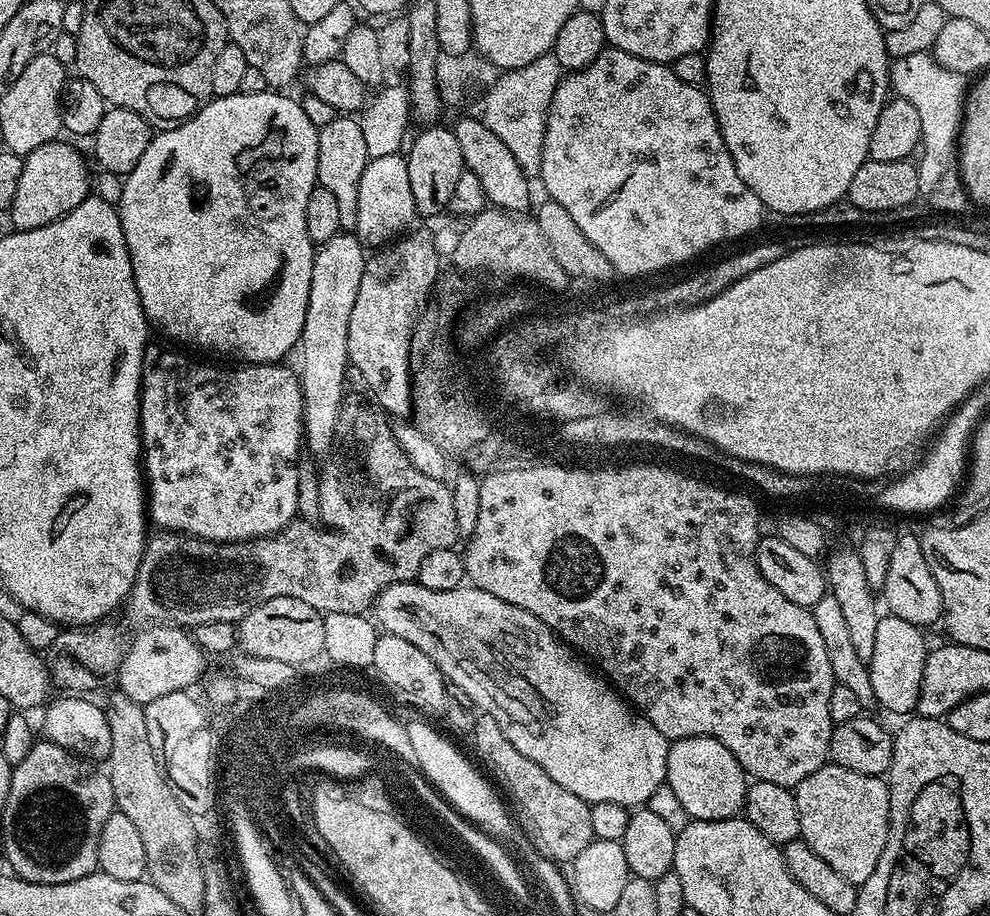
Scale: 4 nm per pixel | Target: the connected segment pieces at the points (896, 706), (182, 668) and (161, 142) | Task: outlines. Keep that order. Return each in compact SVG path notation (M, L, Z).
M884 614L878 622L874 658L866 662L870 674L870 686L874 686L876 704L900 716L899 718L907 717L916 710L918 690L922 686L922 670L926 666L926 658L930 651L930 644L924 641L924 635L920 627L906 622L906 618Z
M152 626L147 631L148 636L140 636L137 640L135 637L129 643L118 671L119 691L143 705L154 702L154 698L162 698L162 694L191 689L191 684L199 682L206 659L204 649L196 645L195 639L183 627Z
M276 90L258 94L239 91L234 96L217 96L209 100L195 116L165 127L168 128L165 132L157 131L150 146L146 146L146 154L138 158L138 166L123 177L124 189L118 205L122 234L126 234L134 282L149 321L155 316L186 316L186 322L216 322L218 326L204 326L210 328L204 332L204 340L214 340L214 330L230 330L232 316L306 316L314 255L314 245L306 230L306 202L318 184L318 128L311 124L299 99L291 100L284 95L288 94Z

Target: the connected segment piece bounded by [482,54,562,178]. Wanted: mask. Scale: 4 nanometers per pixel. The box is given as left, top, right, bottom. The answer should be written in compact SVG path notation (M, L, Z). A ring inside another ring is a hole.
M551 54L534 58L521 68L509 68L501 71L492 84L488 98L484 102L482 119L484 124L506 145L506 150L514 154L518 166L522 166L525 176L539 177L542 166L542 150L548 129L548 111L554 98L554 90L562 79L562 69L558 58Z

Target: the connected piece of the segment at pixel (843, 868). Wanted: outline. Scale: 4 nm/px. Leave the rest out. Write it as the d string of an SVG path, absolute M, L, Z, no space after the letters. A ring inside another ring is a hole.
M826 763L810 778L796 785L796 801L800 815L800 836L826 862L826 866L838 870L846 882L862 885L878 858L888 837L888 819L890 818L890 794L887 779L878 776L858 774L846 770L834 763Z

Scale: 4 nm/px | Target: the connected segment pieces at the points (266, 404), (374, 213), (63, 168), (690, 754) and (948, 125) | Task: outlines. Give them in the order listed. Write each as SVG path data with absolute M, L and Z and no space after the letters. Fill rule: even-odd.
M152 342L152 343L149 343L149 345L148 345L148 347L147 347L147 348L145 348L145 349L144 349L144 374L143 374L143 376L141 376L141 377L140 377L140 443L141 443L141 445L142 445L142 464L143 464L143 467L144 467L144 468L145 468L145 469L146 469L146 508L147 508L147 511L148 511L148 512L149 512L149 513L150 513L150 520L151 520L151 523L152 523L152 520L153 520L153 522L154 522L154 523L156 523L156 524L157 524L157 526L158 526L158 527L156 527L156 528L157 528L157 529L160 529L160 530L171 530L171 531L174 531L174 532L178 532L178 533L183 533L183 534L184 534L184 536L186 536L186 537L191 537L191 538L195 538L195 539L198 539L198 540L204 540L204 541L215 541L215 542L233 542L233 541L245 541L245 540L254 540L254 539L256 539L256 537L258 537L258 536L273 536L273 535L274 535L274 534L275 534L275 533L276 533L276 532L280 532L280 531L281 531L281 530L283 530L283 528L284 528L284 527L286 527L286 525L287 525L287 524L290 524L290 523L292 523L292 521L293 521L293 520L295 520L295 519L297 519L297 516L298 516L298 512L296 512L296 507L298 507L298 506L299 506L299 504L300 504L300 472L299 472L299 470L298 470L298 469L296 469L296 463L298 463L298 462L299 462L299 460L300 460L300 448L301 448L301 452L302 452L302 445L303 445L303 444L304 444L304 443L305 443L305 439L304 439L304 394L303 394L303 392L301 392L301 391L300 391L300 382L299 382L299 379L297 379L297 377L296 377L296 376L295 376L295 375L293 375L293 373L292 373L292 376L291 376L291 374L290 374L290 373L288 373L288 372L287 372L287 370L286 370L286 369L284 369L284 368L280 368L280 367L284 367L284 366L281 366L281 365L280 365L280 364L279 364L279 363L274 363L274 364L246 364L246 363L241 363L241 364L240 364L240 365L239 365L239 366L232 366L232 367L236 367L236 368L215 368L215 366L214 366L214 365L212 365L212 364L195 364L195 362L194 362L194 361L192 361L192 360L191 360L191 358L190 358L190 357L188 357L188 356L183 356L183 354L184 354L184 355L188 355L188 354L185 354L185 353L184 353L184 352L183 352L183 351L180 351L180 352L171 352L171 350L170 350L170 349L168 349L168 348L159 348L159 346L158 346L158 345L156 345L156 342Z
M403 155L387 156L369 160L366 170L362 174L362 182L358 182L358 214L356 215L355 231L365 245L373 241L381 246L387 245L412 219L417 219L418 213L414 206L414 194L410 190L410 170L407 159Z
M63 139L52 140L46 146L38 146L28 156L24 157L22 178L18 181L18 194L14 194L14 202L10 209L12 215L11 227L16 230L34 230L38 226L46 226L74 210L90 195L90 174L84 165L84 160L68 144L63 144Z
M705 736L682 738L669 743L666 783L670 790L674 790L678 802L682 802L682 810L686 810L692 820L733 819L743 809L749 785L738 758L734 758L722 742Z
M931 51L912 52L890 68L890 84L895 95L906 102L914 102L914 110L922 118L922 151L918 159L918 186L932 188L944 172L948 172L948 160L952 160L952 136L960 139L960 125L966 99L965 77L944 68Z

